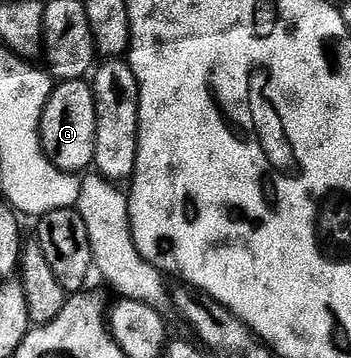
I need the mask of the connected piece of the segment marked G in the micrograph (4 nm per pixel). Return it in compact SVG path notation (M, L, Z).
M89 80L55 84L42 112L42 150L57 169L63 169L66 173L78 175L93 166L96 151L96 103Z

